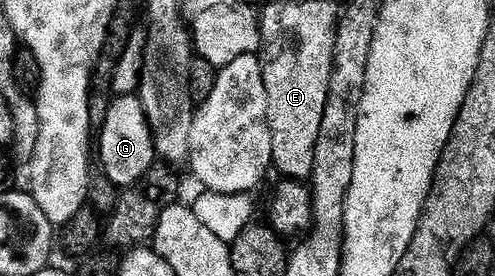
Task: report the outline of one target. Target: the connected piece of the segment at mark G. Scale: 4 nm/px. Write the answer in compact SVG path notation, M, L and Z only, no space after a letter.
M115 94L108 105L104 123L96 131L96 163L106 174L105 182L115 183L116 188L123 189L143 178L151 170L150 162L155 159L154 137L137 94Z

